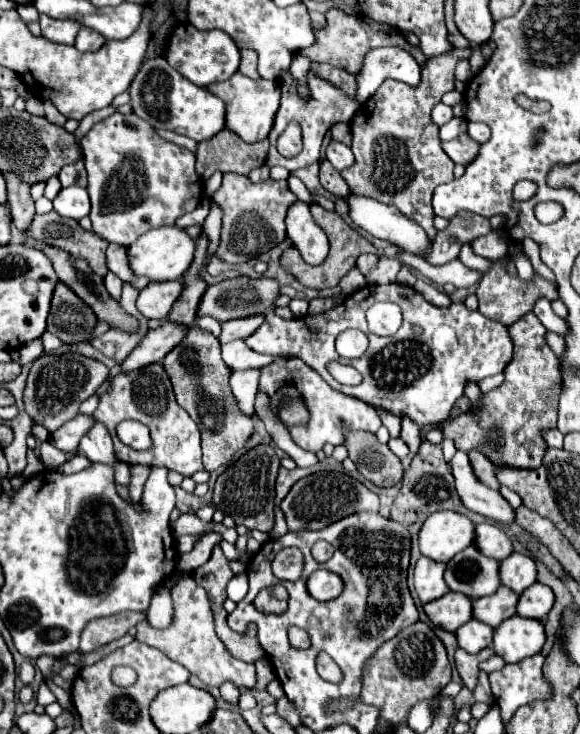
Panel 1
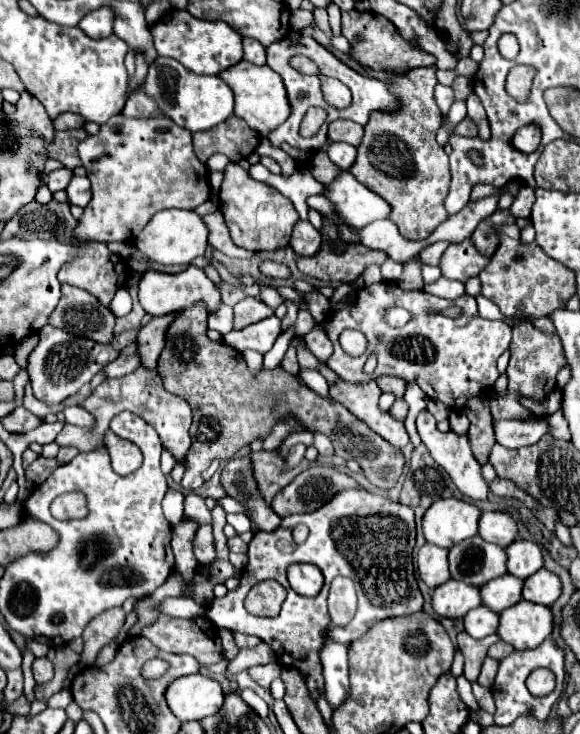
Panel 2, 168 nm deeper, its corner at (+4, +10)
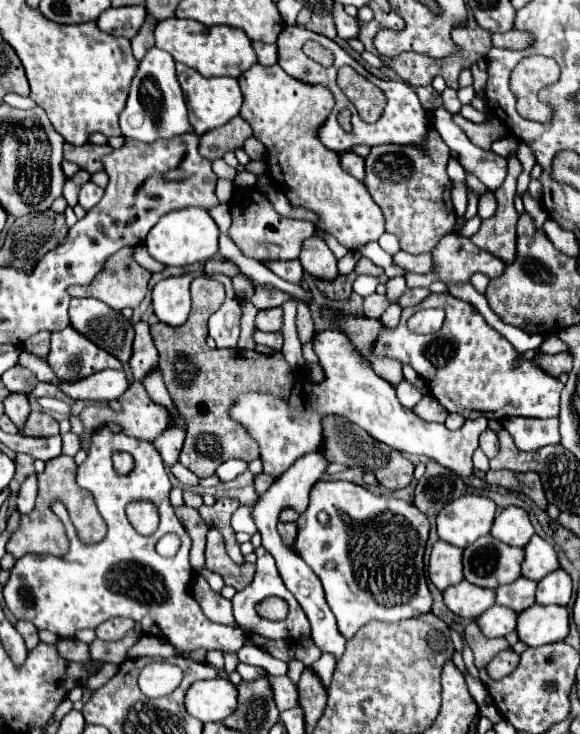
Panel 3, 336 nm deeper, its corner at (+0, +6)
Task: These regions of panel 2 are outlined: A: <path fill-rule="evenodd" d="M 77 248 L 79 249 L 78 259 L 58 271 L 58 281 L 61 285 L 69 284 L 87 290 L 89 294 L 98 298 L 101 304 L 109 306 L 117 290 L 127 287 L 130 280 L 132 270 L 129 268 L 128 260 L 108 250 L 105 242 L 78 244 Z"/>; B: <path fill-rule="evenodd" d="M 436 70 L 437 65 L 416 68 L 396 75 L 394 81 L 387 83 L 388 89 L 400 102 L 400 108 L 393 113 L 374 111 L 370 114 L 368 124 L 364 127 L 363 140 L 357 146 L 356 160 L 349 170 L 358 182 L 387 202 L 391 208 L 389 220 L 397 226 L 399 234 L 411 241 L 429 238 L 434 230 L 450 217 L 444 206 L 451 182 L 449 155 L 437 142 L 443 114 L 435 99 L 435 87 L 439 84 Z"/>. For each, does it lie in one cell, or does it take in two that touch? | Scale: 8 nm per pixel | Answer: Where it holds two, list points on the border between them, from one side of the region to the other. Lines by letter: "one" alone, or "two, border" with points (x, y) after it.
A: one
B: one

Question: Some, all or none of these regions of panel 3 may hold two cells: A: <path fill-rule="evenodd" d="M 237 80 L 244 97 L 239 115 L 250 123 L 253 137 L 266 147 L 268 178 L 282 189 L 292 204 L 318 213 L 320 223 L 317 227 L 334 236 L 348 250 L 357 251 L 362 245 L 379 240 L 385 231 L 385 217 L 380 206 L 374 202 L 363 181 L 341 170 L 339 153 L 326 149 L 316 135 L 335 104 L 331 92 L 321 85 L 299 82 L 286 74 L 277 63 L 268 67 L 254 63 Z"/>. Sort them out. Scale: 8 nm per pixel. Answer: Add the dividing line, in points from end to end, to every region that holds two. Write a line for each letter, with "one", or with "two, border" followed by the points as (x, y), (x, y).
A: one

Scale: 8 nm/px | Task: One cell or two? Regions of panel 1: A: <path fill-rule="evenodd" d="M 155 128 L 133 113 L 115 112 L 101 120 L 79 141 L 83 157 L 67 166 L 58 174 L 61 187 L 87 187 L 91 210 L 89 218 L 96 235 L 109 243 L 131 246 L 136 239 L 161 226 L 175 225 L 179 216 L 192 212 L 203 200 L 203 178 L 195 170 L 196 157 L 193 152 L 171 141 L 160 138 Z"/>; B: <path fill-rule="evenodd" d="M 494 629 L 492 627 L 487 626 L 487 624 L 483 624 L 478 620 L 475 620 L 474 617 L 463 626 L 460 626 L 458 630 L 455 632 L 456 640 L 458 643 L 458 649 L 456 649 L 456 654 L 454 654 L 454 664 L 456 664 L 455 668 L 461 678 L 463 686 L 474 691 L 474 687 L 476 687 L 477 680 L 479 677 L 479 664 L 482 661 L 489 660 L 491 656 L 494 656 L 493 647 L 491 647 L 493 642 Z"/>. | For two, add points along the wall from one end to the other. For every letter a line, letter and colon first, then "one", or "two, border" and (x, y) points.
A: two, border (82, 158), (87, 173), (87, 186)
B: two, border (458, 647), (473, 654), (486, 646), (490, 647)

